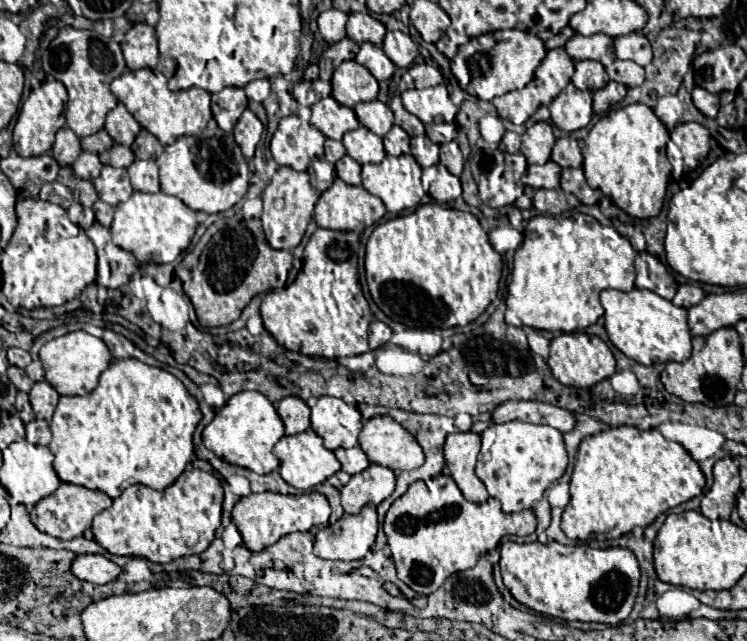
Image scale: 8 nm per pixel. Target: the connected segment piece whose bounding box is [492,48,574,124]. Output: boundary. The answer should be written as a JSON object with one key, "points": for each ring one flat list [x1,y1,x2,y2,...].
{"points":[[564,48,548,50,546,58,542,60,542,64,536,68,534,80,528,86,524,86,522,90,512,90,512,92,508,92,504,96,498,96,498,98,492,100,492,104,496,106,500,118,508,118,514,124,524,124,538,110,538,106,542,106,542,104,548,106,570,84,572,74,574,74,574,62,566,54,566,50]]}

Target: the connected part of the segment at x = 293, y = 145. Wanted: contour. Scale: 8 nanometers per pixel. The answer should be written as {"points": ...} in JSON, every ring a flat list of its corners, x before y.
{"points":[[286,116,280,120,278,130,272,136,270,152,280,166,302,172,308,168,312,158,324,156,324,140,326,136,308,122,298,116]]}

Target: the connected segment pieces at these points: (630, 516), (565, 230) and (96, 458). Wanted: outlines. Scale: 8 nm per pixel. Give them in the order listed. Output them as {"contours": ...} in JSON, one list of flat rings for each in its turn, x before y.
{"contours":[[[616,426,602,430,598,434,586,436,580,442,578,458,574,464,572,480,570,480,570,502,562,514,562,532,572,540,592,540,592,538,620,538,622,534,632,532,632,528,646,528,666,510,688,502,694,496,700,496,706,486,706,478,700,466,692,460,692,456,678,444,666,440,656,428,654,430,638,430,634,426]],[[586,214,564,216,534,216,524,228,524,242,514,254,512,282,508,286,510,296,506,298,506,322,512,326,530,326,548,332,576,332,594,324,604,308,600,306,598,294,606,288,630,292,634,288,634,258,636,250,630,242,620,236,614,228,602,226,598,220]],[[126,358,126,360,114,360,108,370,100,376,100,382,96,386,96,390,92,390,86,396,60,396,60,402,56,406,56,412,50,420,50,430,52,430,52,442,50,442,50,452,54,454,54,470,60,476,62,482,70,482,70,484,78,484,84,488,92,488,92,490,100,490,104,494,108,494,110,498,118,498,122,494,122,490,126,490,132,484,144,484,148,488,154,490,164,490,170,484,176,482,176,478,184,472,186,464,192,460,194,456,194,446,192,446,192,434,200,422,202,414,198,410,198,402,190,396,190,392,184,388,184,384,170,372,156,368,156,366,148,366,136,358]]]}

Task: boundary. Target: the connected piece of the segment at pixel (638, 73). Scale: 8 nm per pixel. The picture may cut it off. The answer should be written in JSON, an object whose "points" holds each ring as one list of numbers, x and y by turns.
{"points":[[614,60,608,68,606,68,610,80,624,84,628,88,640,86,644,82,644,68,638,66,636,62,630,60]]}

